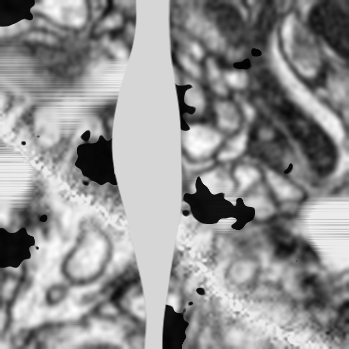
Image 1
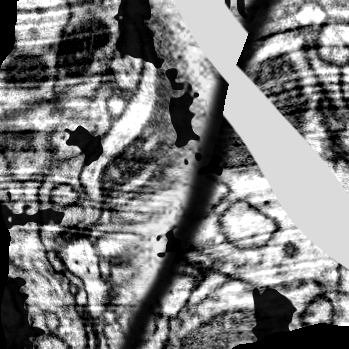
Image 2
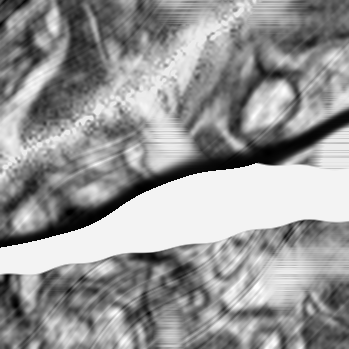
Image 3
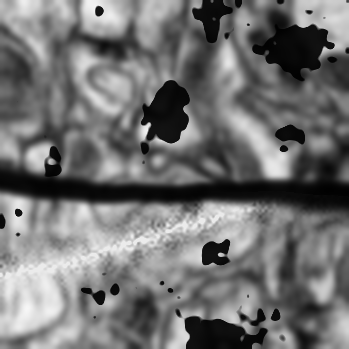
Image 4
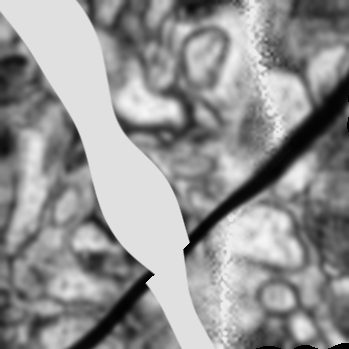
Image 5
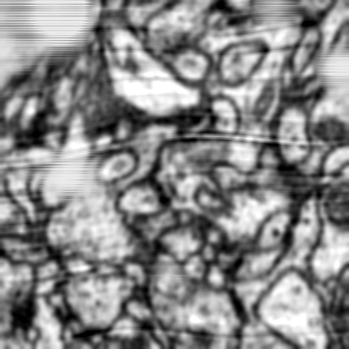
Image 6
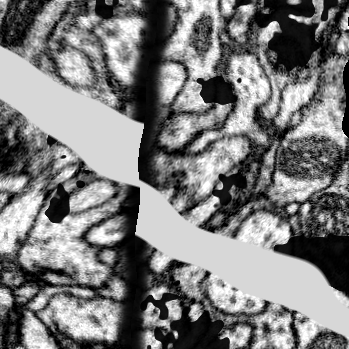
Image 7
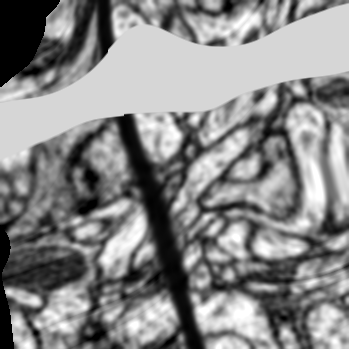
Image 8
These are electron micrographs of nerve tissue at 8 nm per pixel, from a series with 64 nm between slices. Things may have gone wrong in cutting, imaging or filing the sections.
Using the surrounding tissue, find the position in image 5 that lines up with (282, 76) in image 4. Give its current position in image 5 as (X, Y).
(1, 81)

